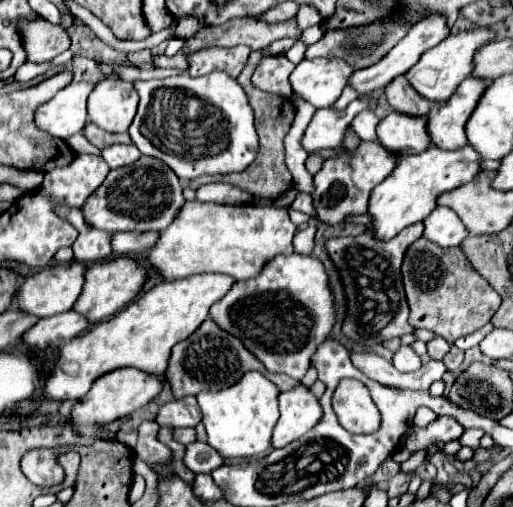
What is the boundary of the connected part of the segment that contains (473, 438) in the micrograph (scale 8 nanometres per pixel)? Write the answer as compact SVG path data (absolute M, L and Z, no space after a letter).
M481 429L466 430L460 438L460 444L462 446L470 446L470 448L478 448L480 446L480 440L484 435L484 431Z

